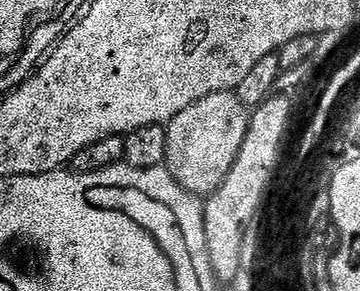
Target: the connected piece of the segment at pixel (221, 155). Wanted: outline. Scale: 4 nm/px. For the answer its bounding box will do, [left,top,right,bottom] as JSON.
[166,91,250,198]

